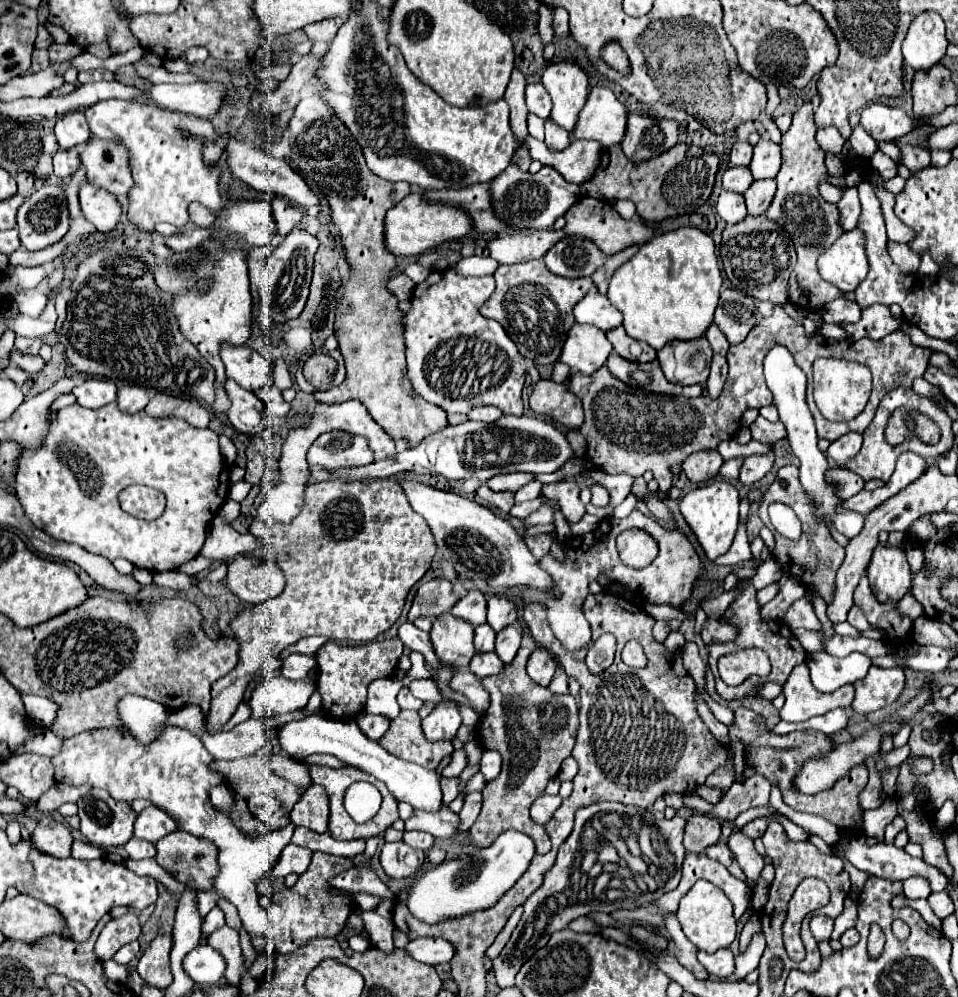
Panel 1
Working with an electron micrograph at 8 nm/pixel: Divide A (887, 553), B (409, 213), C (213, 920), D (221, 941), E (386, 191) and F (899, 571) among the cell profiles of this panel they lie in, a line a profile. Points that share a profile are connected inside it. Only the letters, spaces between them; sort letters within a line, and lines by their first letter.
A F
B
C
D
E

